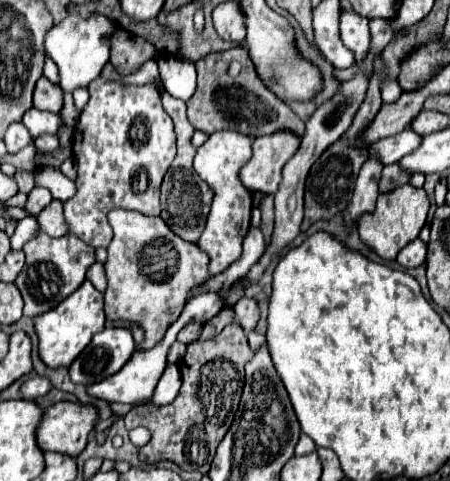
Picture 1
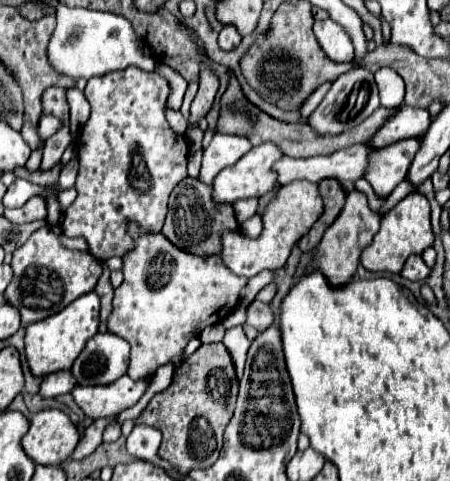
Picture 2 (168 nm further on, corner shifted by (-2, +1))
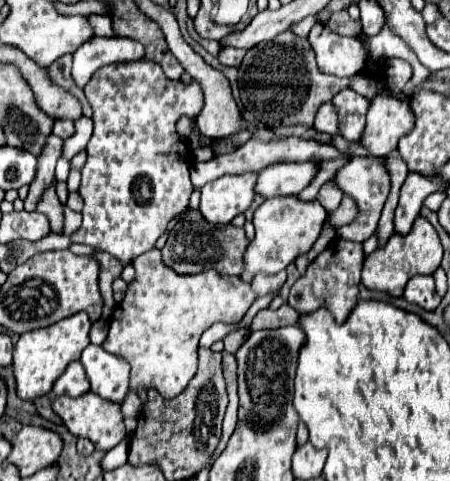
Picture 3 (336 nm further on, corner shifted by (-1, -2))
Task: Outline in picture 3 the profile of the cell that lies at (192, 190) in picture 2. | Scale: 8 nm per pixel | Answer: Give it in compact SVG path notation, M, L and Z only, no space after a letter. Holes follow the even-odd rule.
M198 211L186 213L186 217L174 227L170 233L166 245L162 247L162 261L180 275L196 275L212 265L212 259L218 259L218 271L224 275L236 275L244 271L244 249L248 247L248 239L244 235L242 227L234 225L212 225L204 221L204 217Z

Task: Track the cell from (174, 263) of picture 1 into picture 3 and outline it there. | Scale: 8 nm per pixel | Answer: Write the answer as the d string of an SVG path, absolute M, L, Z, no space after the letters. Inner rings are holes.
M152 249L152 251L136 257L132 261L132 265L136 269L136 281L130 283L124 301L114 309L108 339L102 345L108 353L116 353L118 357L124 357L130 363L130 395L122 405L124 417L138 417L138 413L142 409L142 403L134 391L136 385L144 385L146 389L154 387L164 399L172 399L172 397L180 395L186 389L186 385L190 383L190 379L196 375L196 367L198 367L196 349L198 349L200 335L214 323L232 325L232 323L242 321L242 317L246 315L250 305L258 297L252 291L250 283L240 281L240 277L222 275L214 269L202 271L198 275L176 275L172 269L162 265L158 249Z

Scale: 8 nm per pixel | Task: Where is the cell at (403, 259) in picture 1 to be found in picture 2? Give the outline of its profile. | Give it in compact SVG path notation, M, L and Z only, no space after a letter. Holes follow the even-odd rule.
M413 254L413 256L407 258L401 274L403 274L407 280L423 280L423 278L429 276L429 272L431 272L431 270L429 270L429 266L425 266L423 258L417 256L417 254Z

